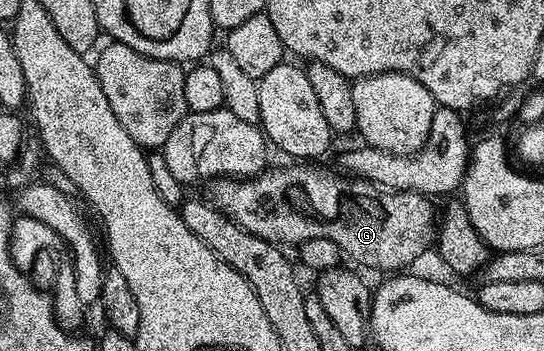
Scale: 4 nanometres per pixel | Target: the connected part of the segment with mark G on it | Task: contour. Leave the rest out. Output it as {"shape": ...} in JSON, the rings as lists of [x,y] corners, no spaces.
{"shape":[[[286,163],[283,169],[267,167],[257,177],[235,179],[219,177],[209,182],[209,200],[225,216],[231,217],[244,231],[279,247],[297,247],[308,239],[332,239],[342,248],[347,258],[352,257],[370,269],[402,271],[410,266],[418,255],[435,244],[439,218],[434,201],[422,193],[401,193],[395,189],[383,189],[359,177],[343,175],[333,168],[321,169],[318,163]]]}

